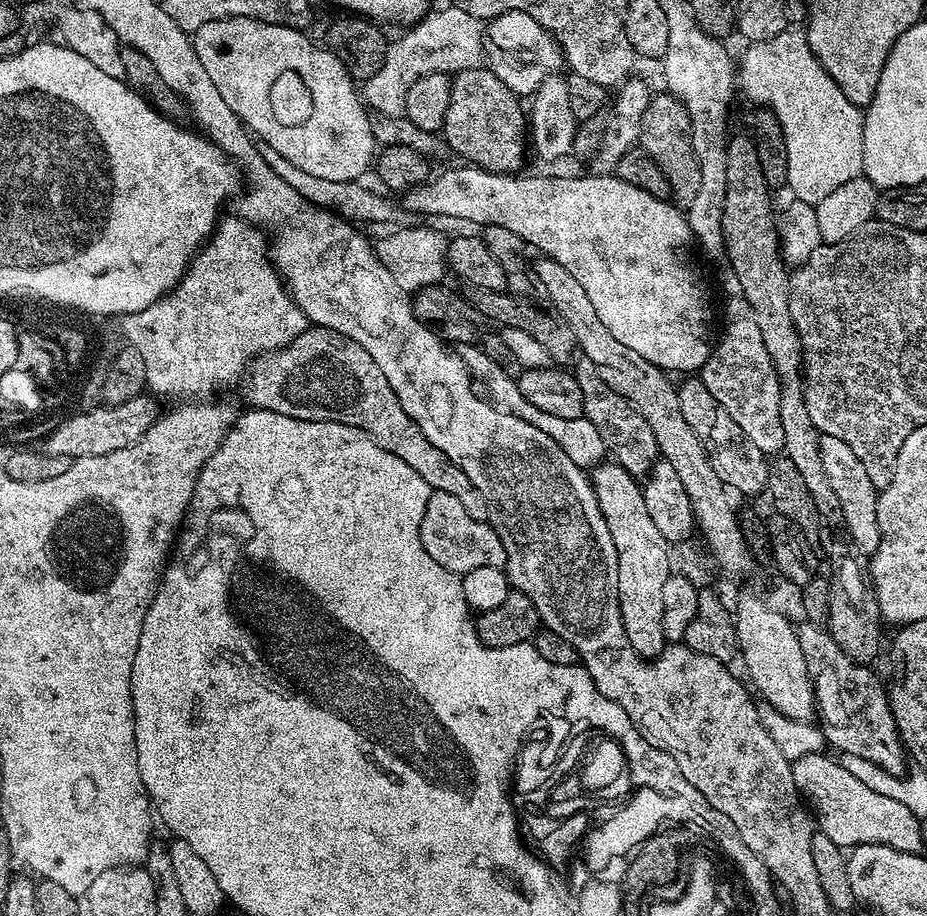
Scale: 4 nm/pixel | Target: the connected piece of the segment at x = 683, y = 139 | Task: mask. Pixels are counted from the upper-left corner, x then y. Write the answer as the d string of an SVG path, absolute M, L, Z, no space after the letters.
M653 95L652 100L646 106L646 114L642 114L639 147L643 148L646 154L650 154L650 158L658 162L662 174L666 174L666 182L670 182L671 203L681 210L686 210L694 202L702 186L702 170L694 154L690 114L686 114L686 106L682 106L677 96L663 95Z

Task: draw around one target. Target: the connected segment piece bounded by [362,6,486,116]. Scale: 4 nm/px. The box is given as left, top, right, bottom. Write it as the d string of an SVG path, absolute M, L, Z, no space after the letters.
M455 6L449 8L437 7L435 10L423 16L417 24L411 25L407 29L405 36L400 36L389 43L386 50L386 62L382 62L382 67L378 69L378 74L370 74L368 80L362 84L362 99L373 113L381 112L391 116L404 116L406 106L406 94L410 94L410 86L418 78L426 74L435 72L447 72L455 74L460 71L470 70L471 68L481 67L485 63L484 54L484 29L485 25L474 14L466 14L466 10Z

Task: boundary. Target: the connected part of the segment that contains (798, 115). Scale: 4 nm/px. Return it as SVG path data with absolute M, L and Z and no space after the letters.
M793 26L782 34L774 34L769 40L757 40L747 45L744 57L738 60L738 84L753 100L753 105L763 106L776 115L786 138L786 154L789 169L800 171L800 184L791 185L791 195L807 204L817 204L838 190L850 178L858 178L864 171L864 118L865 113L822 70L814 50L810 50L807 31Z

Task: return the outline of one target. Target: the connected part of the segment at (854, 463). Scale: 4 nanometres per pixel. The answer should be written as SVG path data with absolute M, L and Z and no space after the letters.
M821 435L820 454L822 467L826 469L826 478L830 478L830 487L834 490L839 504L842 505L843 531L851 540L861 557L871 558L878 550L880 531L878 530L878 490L874 482L870 482L870 474L866 474L866 466L858 462L858 454L842 442L842 438Z

